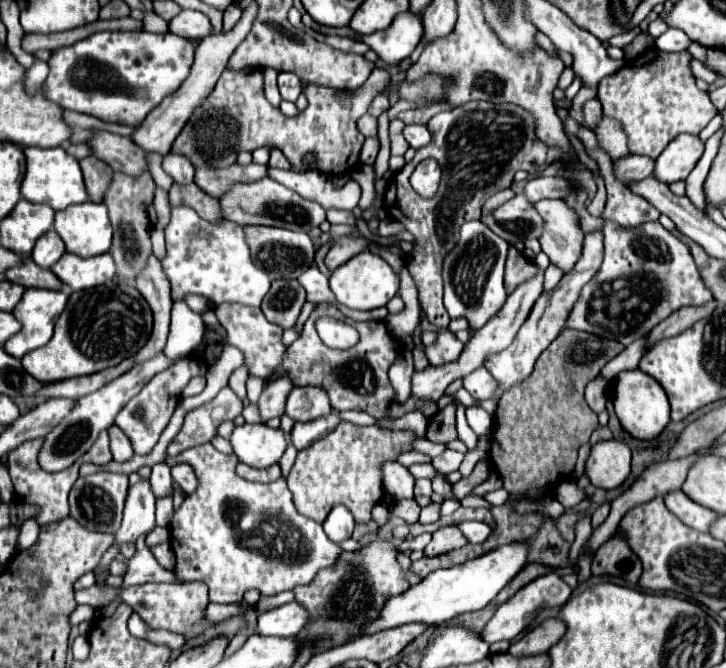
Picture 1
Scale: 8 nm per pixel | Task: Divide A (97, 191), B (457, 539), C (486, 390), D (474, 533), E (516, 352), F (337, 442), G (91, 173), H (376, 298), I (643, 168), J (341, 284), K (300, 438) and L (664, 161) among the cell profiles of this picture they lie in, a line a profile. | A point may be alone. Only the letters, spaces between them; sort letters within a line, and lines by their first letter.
A G
B
C
D
E
F
H J
I
K
L

